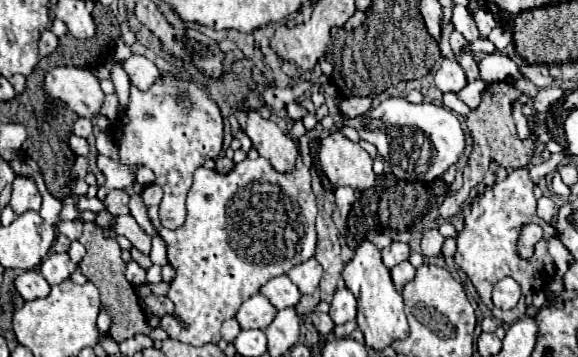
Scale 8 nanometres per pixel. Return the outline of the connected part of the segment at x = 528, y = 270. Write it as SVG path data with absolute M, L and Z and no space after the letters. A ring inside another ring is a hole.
M515 169L504 181L496 183L494 187L488 187L486 193L472 203L470 213L464 217L464 229L458 235L458 249L454 255L456 265L468 275L482 303L500 321L504 321L504 311L496 309L490 299L492 287L496 281L500 281L502 277L512 277L522 287L522 295L534 295L534 291L542 291L556 275L556 267L546 245L548 245L548 239L554 237L558 231L550 223L544 223L540 217L536 217L536 197L532 189L534 189L534 183L530 181L529 170ZM530 221L538 223L544 229L544 237L536 245L534 259L524 261L516 253L516 239L520 229Z

